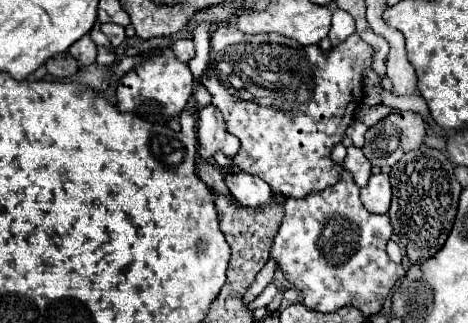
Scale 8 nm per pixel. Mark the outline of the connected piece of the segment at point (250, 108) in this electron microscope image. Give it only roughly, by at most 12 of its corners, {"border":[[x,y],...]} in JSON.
{"border":[[235,23],[201,85],[233,163],[285,197],[339,179],[373,47]]}

